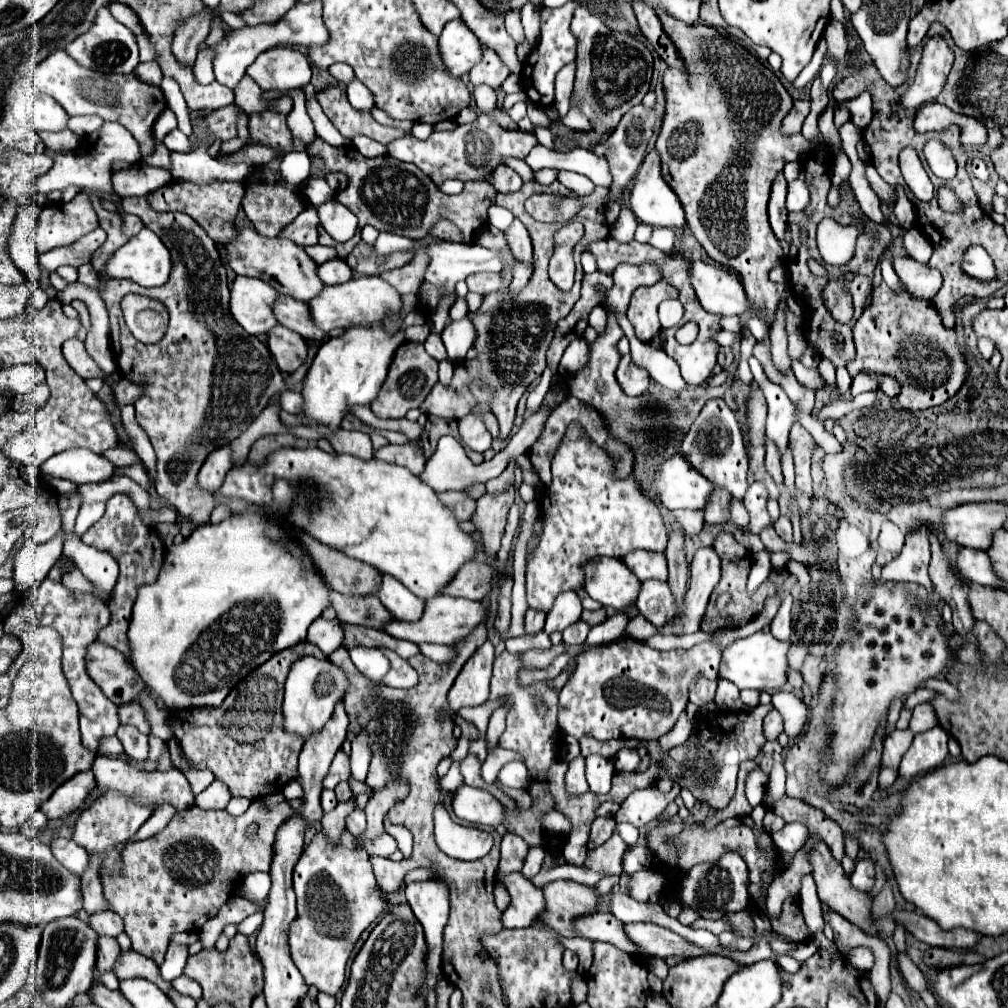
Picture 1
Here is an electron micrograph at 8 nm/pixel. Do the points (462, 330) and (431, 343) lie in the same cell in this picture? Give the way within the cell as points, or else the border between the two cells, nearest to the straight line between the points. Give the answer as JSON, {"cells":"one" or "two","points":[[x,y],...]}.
{"cells":"two","points":[[440,334],[442,343],[444,344],[446,351],[448,351],[449,360]]}

